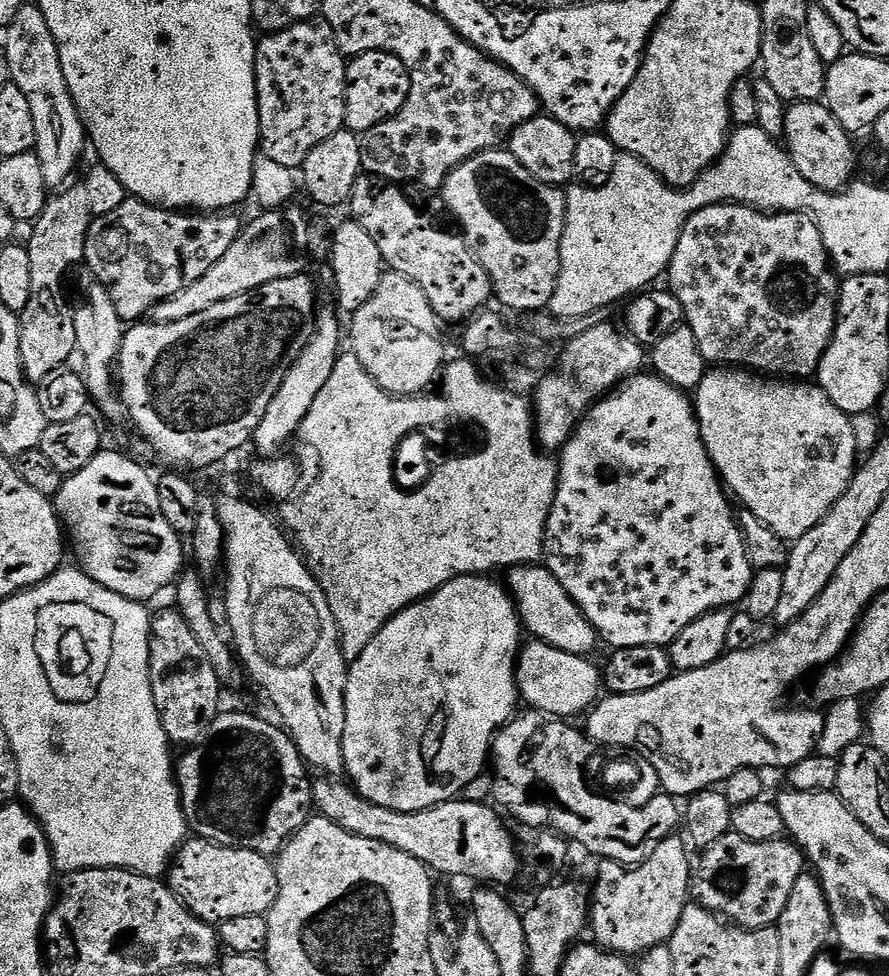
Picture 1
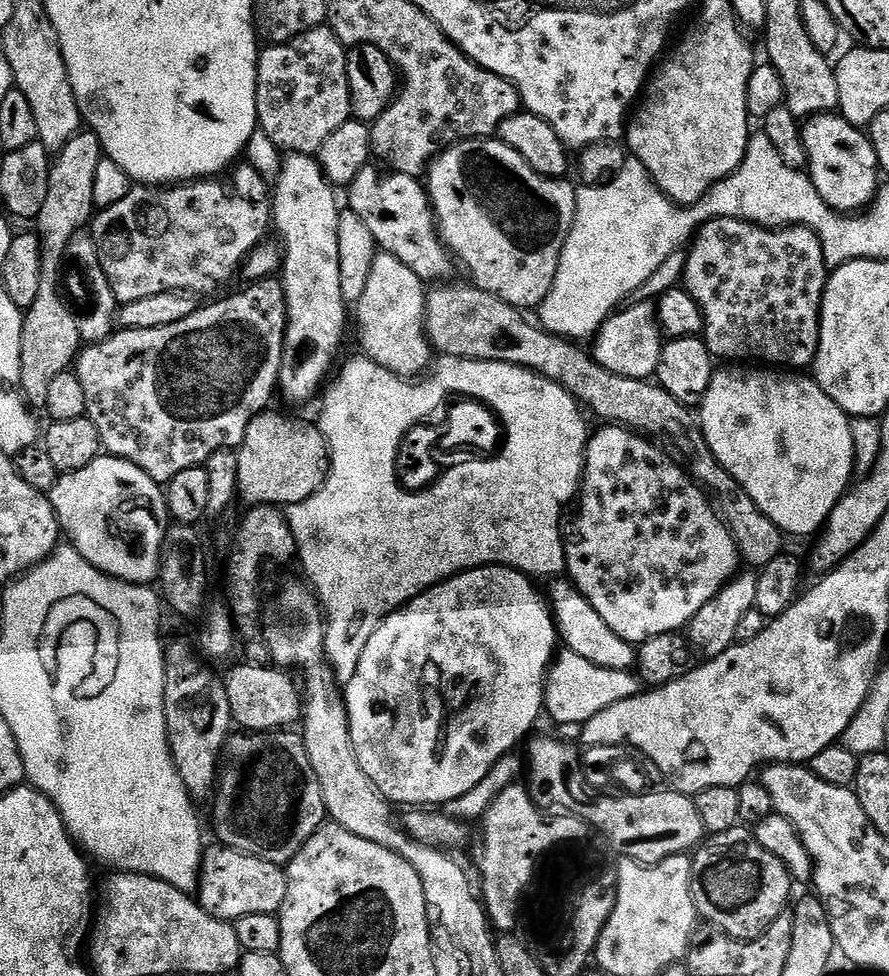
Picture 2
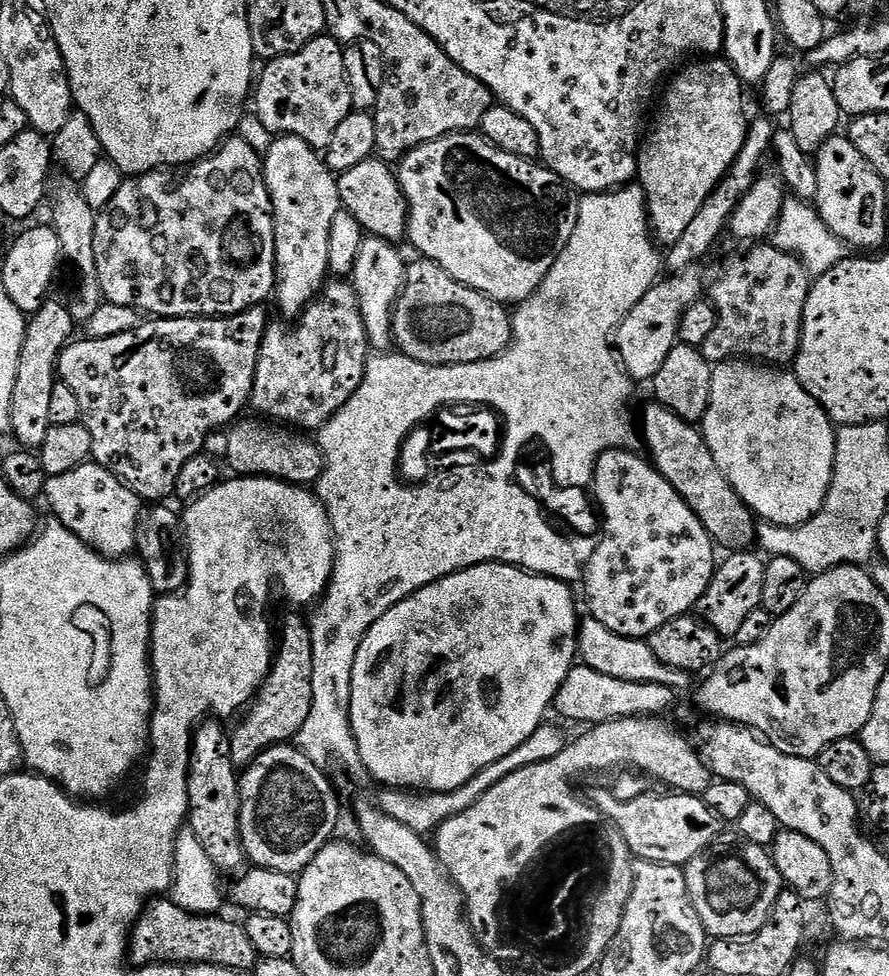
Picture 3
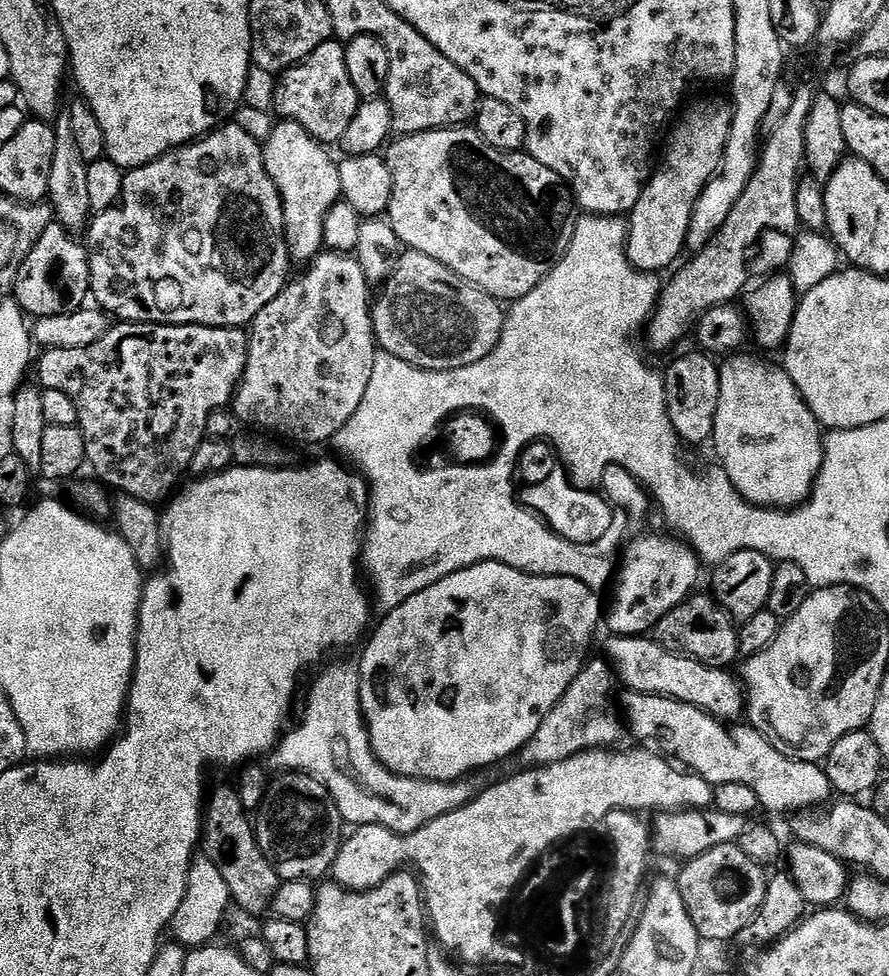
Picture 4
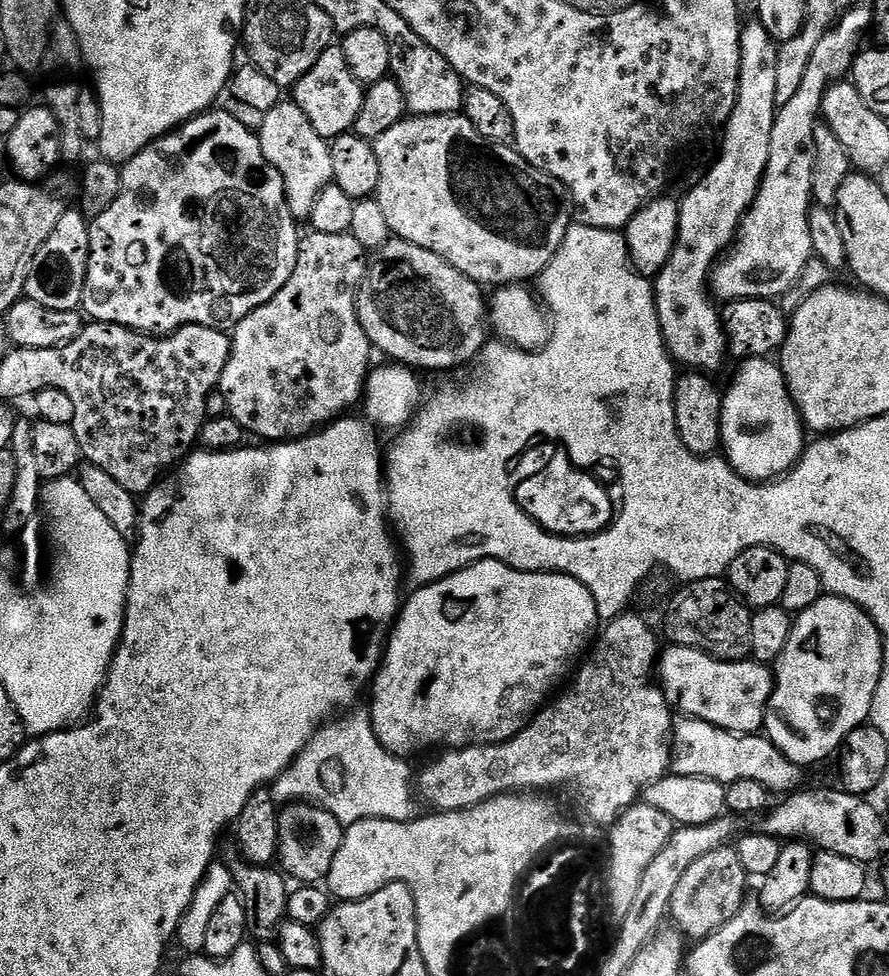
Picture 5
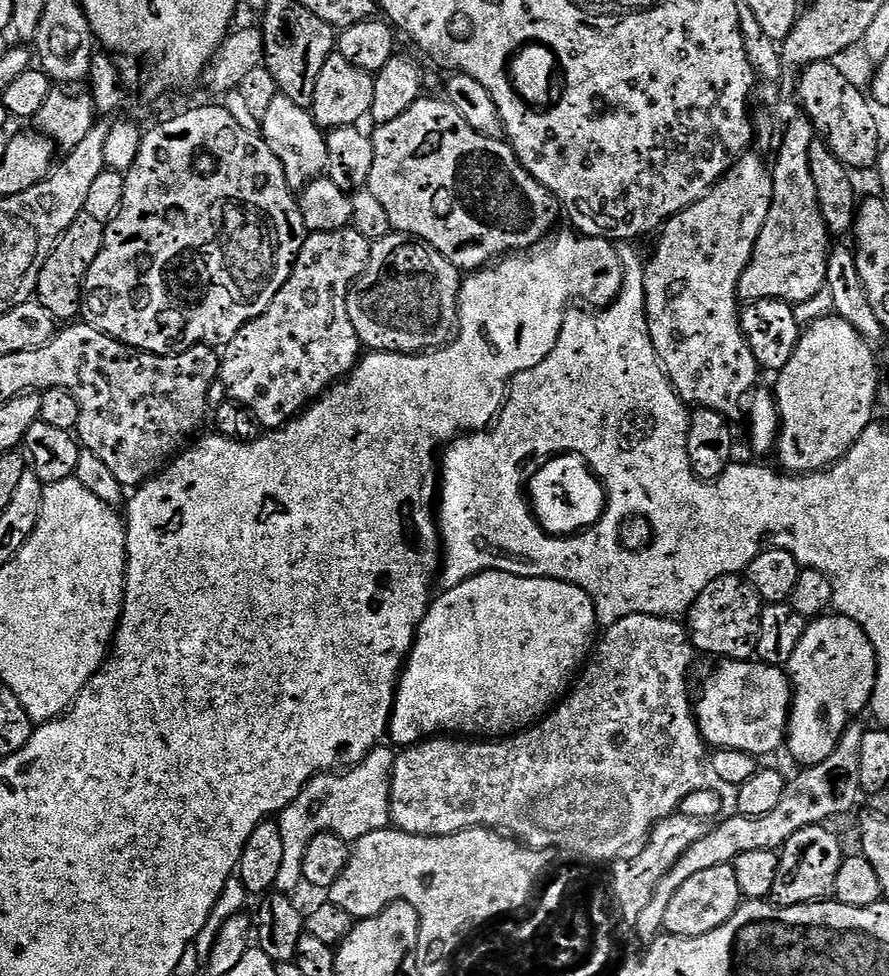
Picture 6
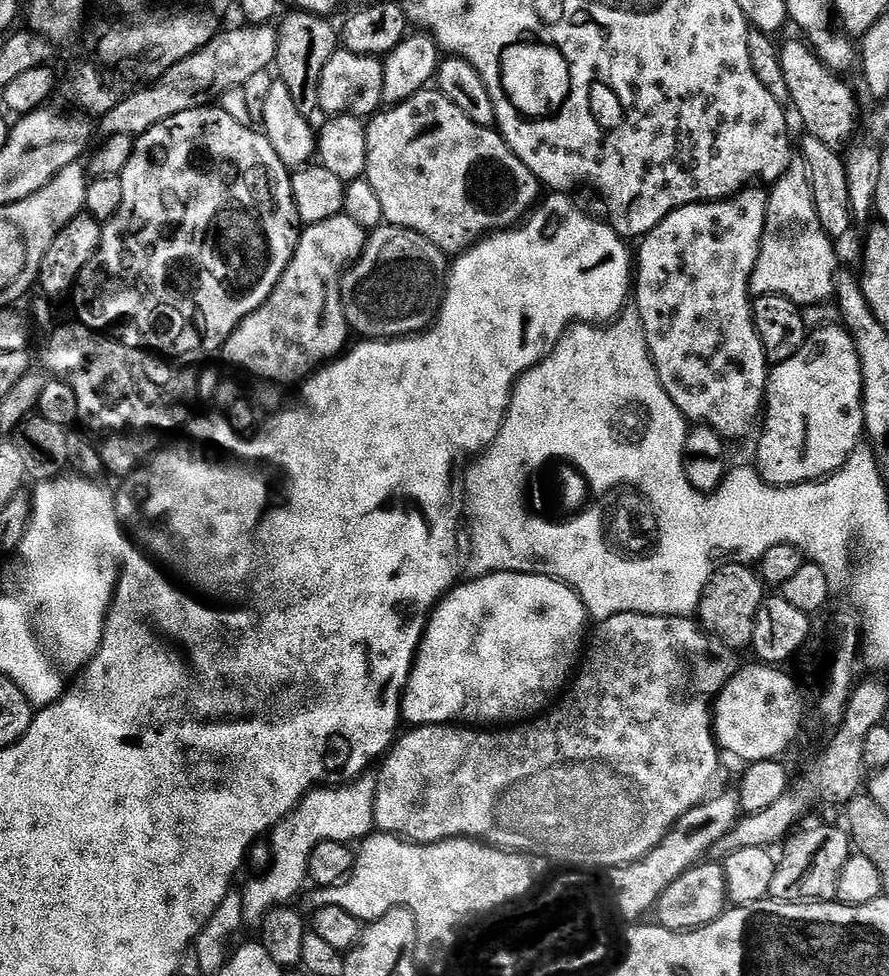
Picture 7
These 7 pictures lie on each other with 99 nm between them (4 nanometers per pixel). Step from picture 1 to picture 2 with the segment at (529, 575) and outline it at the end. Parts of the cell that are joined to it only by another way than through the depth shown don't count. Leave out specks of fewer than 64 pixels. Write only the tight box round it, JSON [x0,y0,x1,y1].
[546,578,637,672]

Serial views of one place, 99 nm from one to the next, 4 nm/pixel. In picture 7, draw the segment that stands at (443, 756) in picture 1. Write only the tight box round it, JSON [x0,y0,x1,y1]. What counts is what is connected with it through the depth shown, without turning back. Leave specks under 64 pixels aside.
[400,572,590,726]

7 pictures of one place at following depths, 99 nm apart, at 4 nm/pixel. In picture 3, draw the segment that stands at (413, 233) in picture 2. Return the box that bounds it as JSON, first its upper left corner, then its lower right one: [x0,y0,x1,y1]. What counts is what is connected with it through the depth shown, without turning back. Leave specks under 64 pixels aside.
[336,158,408,242]

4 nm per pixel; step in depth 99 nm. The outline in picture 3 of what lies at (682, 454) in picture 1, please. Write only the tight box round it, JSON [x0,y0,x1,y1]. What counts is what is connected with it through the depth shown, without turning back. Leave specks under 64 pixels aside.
[582,450,718,640]

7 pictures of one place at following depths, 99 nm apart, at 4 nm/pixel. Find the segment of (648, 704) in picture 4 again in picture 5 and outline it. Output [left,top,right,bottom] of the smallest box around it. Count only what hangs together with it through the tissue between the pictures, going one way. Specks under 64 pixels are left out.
[671,718,801,794]

